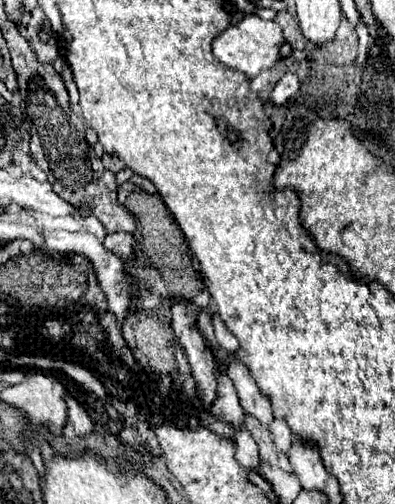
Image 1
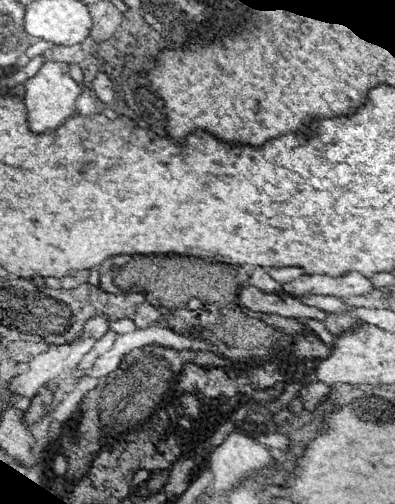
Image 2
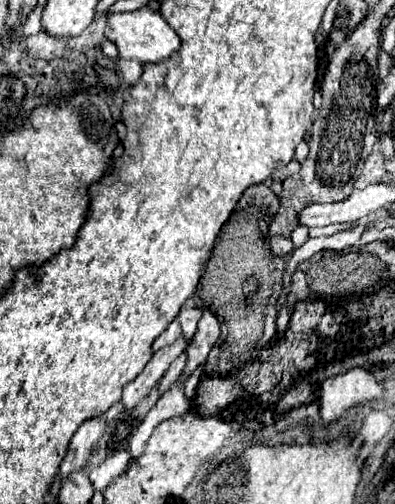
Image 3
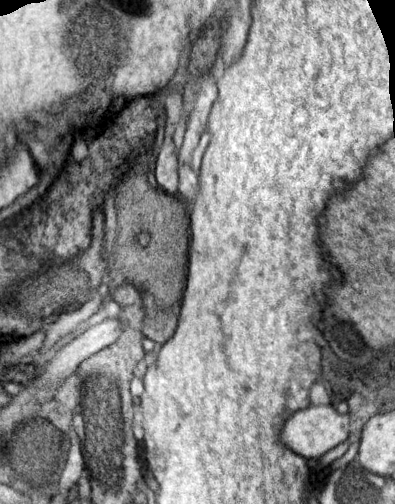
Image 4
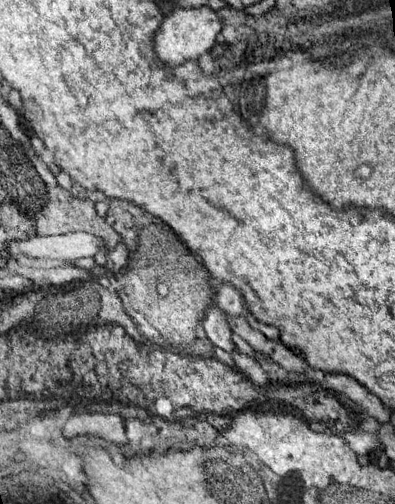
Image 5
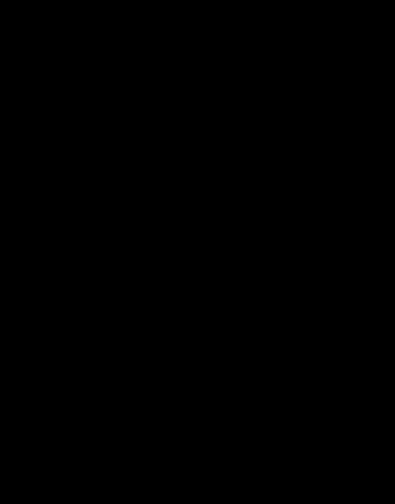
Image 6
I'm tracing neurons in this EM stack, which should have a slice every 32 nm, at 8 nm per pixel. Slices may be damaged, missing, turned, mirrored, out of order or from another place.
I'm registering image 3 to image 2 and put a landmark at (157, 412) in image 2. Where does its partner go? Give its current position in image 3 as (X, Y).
(350, 303)

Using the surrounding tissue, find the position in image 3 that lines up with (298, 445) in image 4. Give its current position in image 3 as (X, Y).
(162, 28)

